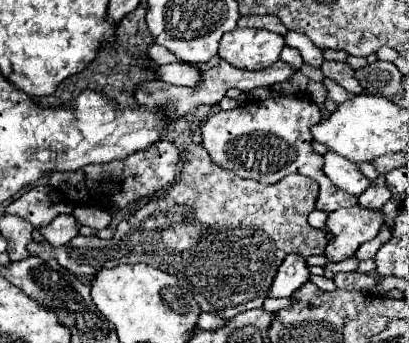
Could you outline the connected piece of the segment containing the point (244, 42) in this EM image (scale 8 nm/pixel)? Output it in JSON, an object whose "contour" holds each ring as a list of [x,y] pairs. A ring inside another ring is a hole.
{"contour":[[[237,27],[221,37],[219,57],[237,69],[257,71],[279,61],[283,47],[283,37],[273,31]]]}

